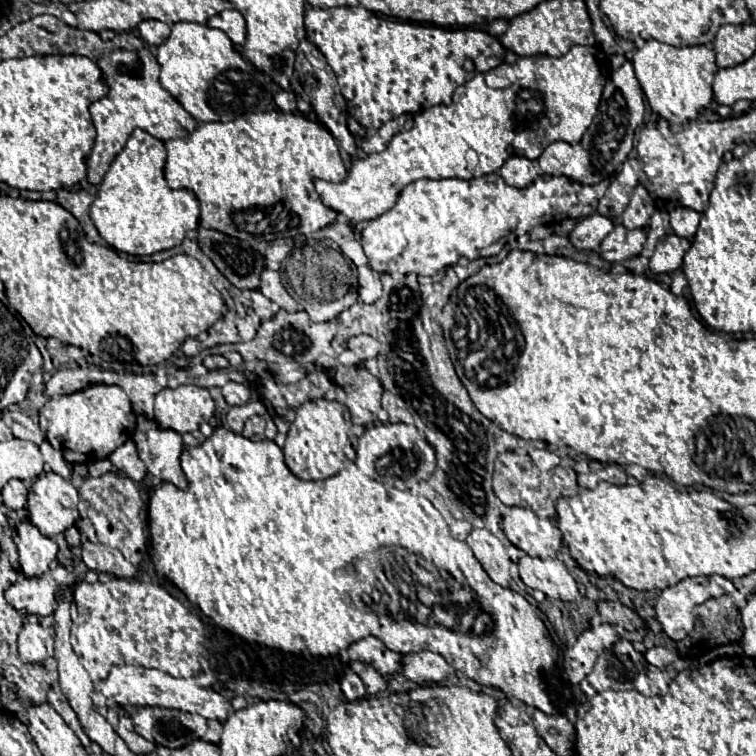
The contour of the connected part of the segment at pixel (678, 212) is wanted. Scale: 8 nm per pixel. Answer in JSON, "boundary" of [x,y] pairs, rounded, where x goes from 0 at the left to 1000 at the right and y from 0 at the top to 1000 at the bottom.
{"boundary":[[[892,275],[884,280],[886,286],[886,304],[899,312],[899,315],[915,315],[921,302],[923,302],[923,280],[913,278],[913,275]]]}

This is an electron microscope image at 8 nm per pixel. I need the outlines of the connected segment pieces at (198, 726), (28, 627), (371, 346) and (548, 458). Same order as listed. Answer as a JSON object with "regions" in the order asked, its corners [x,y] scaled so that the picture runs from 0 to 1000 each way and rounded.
{"regions":[[[[185,937],[175,955],[177,971],[217,989],[243,989],[243,984],[265,979],[275,966],[267,947],[222,937]]],[[[34,823],[24,841],[24,865],[32,876],[58,876],[71,868],[71,841],[50,823]]],[[[476,442],[476,444],[460,450],[460,460],[481,479],[481,476],[489,476],[489,474],[497,474],[500,471],[503,452],[497,447],[492,447],[492,444]]],[[[698,593],[696,595],[696,601],[706,608],[706,614],[714,619],[714,622],[730,622],[733,616],[741,616],[743,614],[743,608],[733,601],[733,598],[728,598],[728,595],[712,595],[712,593]]]]}

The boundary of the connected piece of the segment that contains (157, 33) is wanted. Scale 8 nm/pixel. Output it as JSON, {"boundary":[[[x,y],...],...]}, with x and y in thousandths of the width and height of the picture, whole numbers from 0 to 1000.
{"boundary":[[[190,26],[190,29],[183,32],[183,42],[185,42],[190,56],[196,56],[201,61],[209,61],[222,50],[225,37],[220,32],[209,29],[209,26]]]}

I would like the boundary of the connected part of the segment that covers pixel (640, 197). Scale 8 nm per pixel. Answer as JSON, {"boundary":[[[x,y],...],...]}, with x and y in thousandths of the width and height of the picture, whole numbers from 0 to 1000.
{"boundary":[[[844,246],[833,262],[833,270],[828,272],[825,283],[823,283],[823,299],[831,304],[839,302],[854,302],[857,291],[865,280],[865,272],[860,267],[860,259],[854,254],[852,246]]]}

